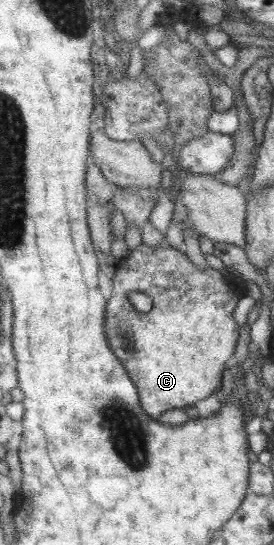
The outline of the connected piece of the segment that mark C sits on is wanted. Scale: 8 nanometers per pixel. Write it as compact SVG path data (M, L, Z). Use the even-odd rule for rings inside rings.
M142 243L139 247L136 247L131 251L127 258L120 261L114 279L114 292L112 298L108 300L106 314L107 335L111 347L114 349L117 357L122 359L122 362L126 365L127 371L131 374L131 377L134 378L135 383L138 385L142 406L155 420L159 419L159 417L161 417L165 411L169 411L169 409L194 407L193 405L195 405L197 401L207 399L209 395L213 395L213 393L219 389L221 379L223 379L223 373L225 373L225 369L227 369L231 364L234 357L233 353L235 353L237 343L239 343L239 330L241 330L241 327L239 327L239 323L233 319L233 311L235 311L235 307L237 307L239 299L241 299L243 295L247 295L247 290L244 292L244 289L242 289L243 283L240 284L237 280L227 278L227 276L223 275L221 271L217 271L217 269L212 269L210 267L206 270L199 269L199 267L193 265L193 263L187 259L187 255L185 255L185 253L177 250L177 248L167 245L153 248ZM135 290L145 292L154 299L154 306L151 312L143 314L137 311L135 306L128 300L128 293Z

